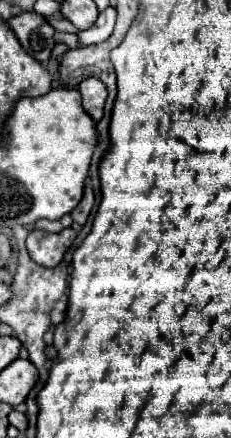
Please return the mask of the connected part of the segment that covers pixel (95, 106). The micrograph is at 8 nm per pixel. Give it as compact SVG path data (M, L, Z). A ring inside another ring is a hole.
M85 78L79 84L79 92L83 94L83 108L85 112L99 122L103 116L103 104L107 98L107 88L99 78Z

